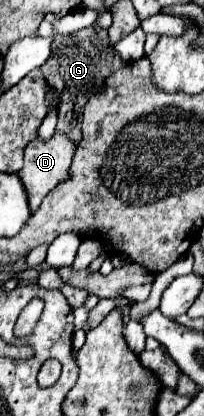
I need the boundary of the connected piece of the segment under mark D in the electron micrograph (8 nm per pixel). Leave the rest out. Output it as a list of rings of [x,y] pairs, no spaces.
[[[56,131],[52,135],[52,139],[42,141],[40,137],[32,139],[26,149],[24,149],[24,167],[20,169],[20,179],[24,179],[24,187],[28,191],[28,199],[32,203],[32,211],[36,211],[36,207],[42,203],[42,199],[48,195],[48,191],[52,187],[56,187],[56,183],[64,181],[68,177],[68,167],[72,163],[74,151],[76,151],[76,141],[72,141],[66,133]]]

